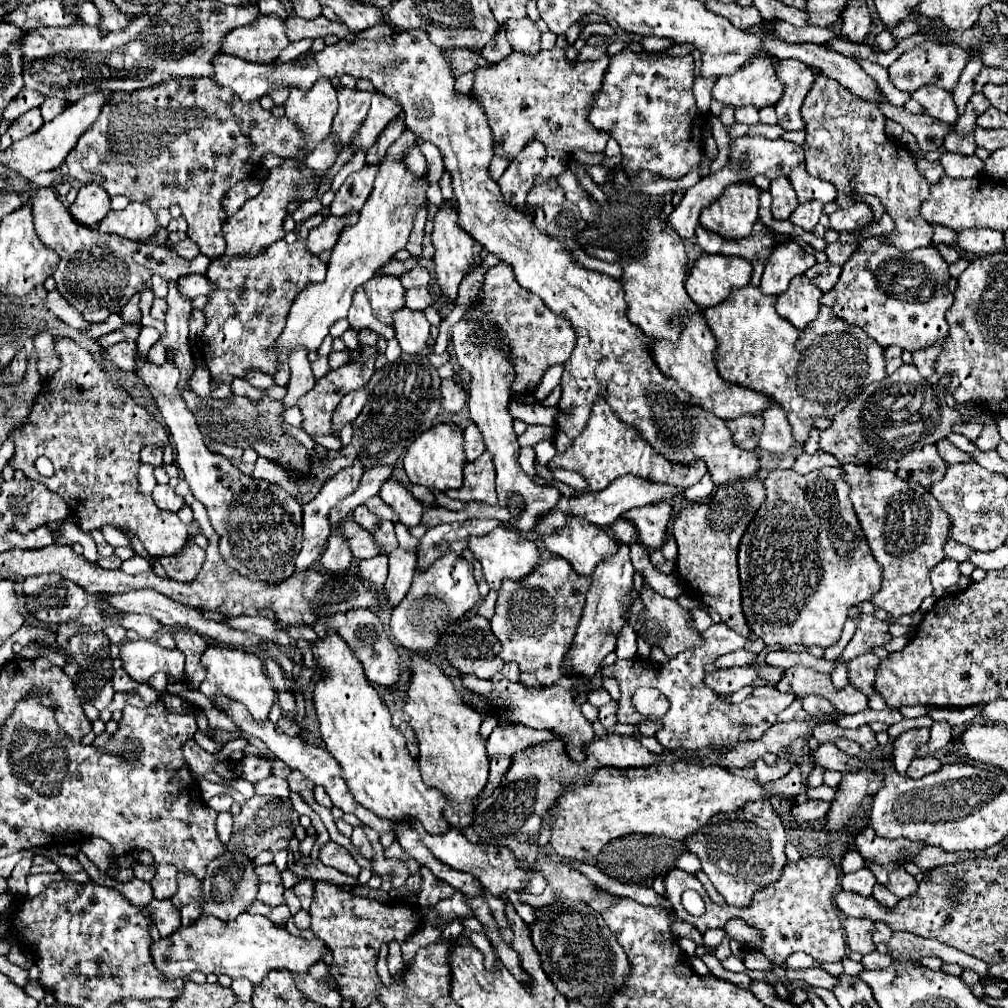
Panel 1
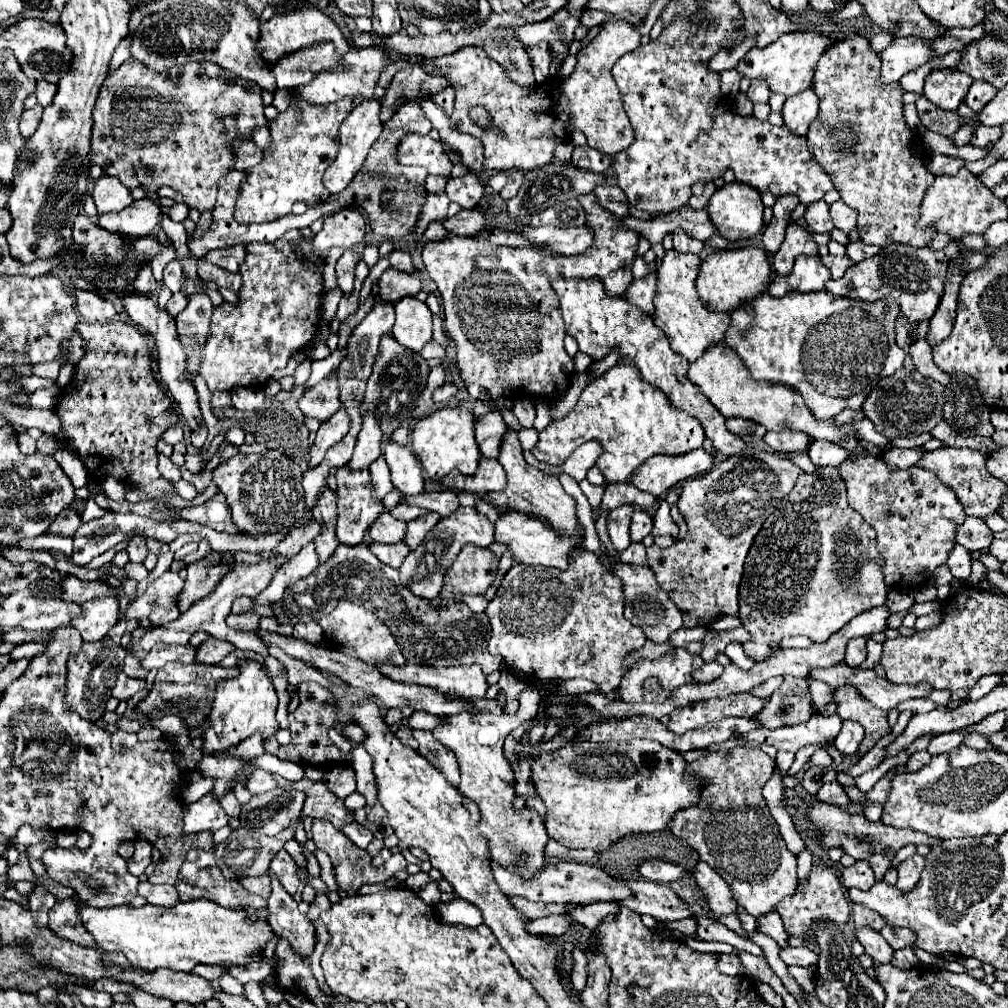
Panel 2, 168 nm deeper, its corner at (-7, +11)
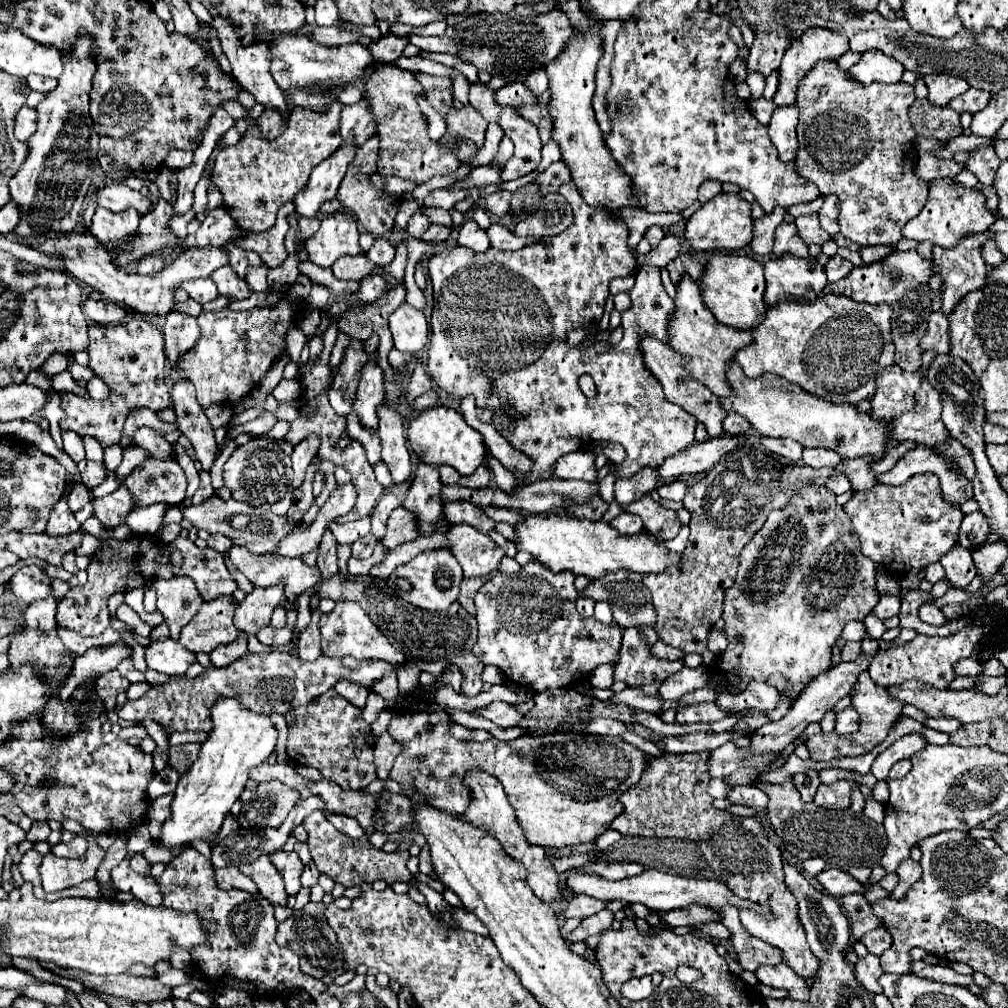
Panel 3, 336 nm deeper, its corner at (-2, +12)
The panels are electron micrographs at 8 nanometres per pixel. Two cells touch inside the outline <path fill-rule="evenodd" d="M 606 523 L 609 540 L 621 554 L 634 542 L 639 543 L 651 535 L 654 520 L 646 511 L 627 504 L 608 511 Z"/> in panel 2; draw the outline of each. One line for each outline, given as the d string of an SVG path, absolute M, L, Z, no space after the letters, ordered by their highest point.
M627 504L619 506L607 514L607 532L613 548L618 554L627 550L631 544L630 523L636 507Z
M636 509L633 511L630 523L630 535L632 542L641 542L643 538L651 535L654 520L646 511Z

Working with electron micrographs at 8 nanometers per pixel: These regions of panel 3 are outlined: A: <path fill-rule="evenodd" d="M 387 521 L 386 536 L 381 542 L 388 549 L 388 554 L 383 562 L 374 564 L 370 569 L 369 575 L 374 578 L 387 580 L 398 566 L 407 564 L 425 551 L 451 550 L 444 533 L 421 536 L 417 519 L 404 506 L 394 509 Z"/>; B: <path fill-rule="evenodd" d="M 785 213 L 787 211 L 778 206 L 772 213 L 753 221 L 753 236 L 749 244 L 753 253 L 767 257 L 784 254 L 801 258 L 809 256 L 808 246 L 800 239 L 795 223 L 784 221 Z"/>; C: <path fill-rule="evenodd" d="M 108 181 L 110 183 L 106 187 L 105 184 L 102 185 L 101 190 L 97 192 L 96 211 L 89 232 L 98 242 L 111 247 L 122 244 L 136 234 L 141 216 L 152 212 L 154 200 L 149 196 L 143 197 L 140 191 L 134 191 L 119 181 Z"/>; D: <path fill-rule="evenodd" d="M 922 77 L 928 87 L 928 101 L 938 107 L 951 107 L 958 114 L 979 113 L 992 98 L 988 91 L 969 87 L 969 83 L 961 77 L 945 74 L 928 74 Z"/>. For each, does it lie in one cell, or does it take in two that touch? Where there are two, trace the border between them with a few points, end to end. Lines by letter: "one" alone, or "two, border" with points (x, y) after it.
A: two, border (420, 536), (404, 542), (388, 550)
B: two, border (784, 221), (774, 230), (772, 256)
C: two, border (96, 206), (102, 206), (113, 212), (134, 208), (141, 215)
D: two, border (970, 88), (954, 97), (947, 106)

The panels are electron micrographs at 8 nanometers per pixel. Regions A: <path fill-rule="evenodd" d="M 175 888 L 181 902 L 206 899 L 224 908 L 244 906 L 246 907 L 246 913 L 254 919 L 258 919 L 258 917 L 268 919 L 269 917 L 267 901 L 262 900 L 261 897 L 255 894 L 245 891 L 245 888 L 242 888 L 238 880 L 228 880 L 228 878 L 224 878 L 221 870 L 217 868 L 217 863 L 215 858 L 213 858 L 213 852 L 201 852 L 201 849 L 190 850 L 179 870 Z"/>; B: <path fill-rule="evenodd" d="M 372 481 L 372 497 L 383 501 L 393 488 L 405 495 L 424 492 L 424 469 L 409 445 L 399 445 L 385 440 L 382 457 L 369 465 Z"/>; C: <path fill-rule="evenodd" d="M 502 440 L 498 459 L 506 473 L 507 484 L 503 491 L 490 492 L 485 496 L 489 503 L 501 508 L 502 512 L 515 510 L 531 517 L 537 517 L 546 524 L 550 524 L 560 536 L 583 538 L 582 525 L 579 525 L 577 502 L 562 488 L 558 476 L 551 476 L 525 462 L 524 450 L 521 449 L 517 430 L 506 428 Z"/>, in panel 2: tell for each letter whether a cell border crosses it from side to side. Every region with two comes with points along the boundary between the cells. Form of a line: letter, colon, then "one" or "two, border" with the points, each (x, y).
A: one
B: two, border (382, 457), (386, 462), (389, 479), (394, 487)
C: one

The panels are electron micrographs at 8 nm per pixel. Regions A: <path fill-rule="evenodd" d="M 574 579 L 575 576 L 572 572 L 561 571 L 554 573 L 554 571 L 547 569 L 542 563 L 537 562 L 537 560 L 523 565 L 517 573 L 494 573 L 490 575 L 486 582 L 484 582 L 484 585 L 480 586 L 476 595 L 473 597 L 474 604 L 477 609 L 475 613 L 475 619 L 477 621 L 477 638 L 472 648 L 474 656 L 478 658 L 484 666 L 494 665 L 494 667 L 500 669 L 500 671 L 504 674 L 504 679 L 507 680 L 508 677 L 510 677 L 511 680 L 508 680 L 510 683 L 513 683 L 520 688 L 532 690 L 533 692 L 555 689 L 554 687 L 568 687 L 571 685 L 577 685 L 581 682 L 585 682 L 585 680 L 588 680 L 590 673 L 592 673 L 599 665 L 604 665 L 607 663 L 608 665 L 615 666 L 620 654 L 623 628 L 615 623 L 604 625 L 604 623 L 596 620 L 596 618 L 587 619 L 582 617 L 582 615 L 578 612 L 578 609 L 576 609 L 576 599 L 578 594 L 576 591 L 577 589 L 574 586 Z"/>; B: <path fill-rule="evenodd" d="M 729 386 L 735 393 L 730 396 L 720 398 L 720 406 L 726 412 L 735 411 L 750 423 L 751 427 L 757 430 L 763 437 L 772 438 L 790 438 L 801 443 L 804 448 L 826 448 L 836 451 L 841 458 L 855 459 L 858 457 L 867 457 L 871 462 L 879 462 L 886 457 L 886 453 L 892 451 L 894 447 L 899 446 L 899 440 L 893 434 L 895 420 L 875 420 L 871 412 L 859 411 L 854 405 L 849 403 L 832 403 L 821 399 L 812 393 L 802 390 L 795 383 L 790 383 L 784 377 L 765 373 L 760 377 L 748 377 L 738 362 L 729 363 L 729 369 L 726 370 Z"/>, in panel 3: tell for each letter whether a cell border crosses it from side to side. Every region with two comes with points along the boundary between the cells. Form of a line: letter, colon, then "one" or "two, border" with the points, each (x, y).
A: one
B: one

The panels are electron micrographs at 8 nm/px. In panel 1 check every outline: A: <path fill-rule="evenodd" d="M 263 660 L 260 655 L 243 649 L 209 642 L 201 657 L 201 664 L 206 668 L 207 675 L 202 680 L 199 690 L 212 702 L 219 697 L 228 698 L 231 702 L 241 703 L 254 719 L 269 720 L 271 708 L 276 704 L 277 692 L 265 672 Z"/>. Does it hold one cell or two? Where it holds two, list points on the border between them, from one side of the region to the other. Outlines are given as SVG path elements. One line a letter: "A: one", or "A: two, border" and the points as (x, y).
A: one

